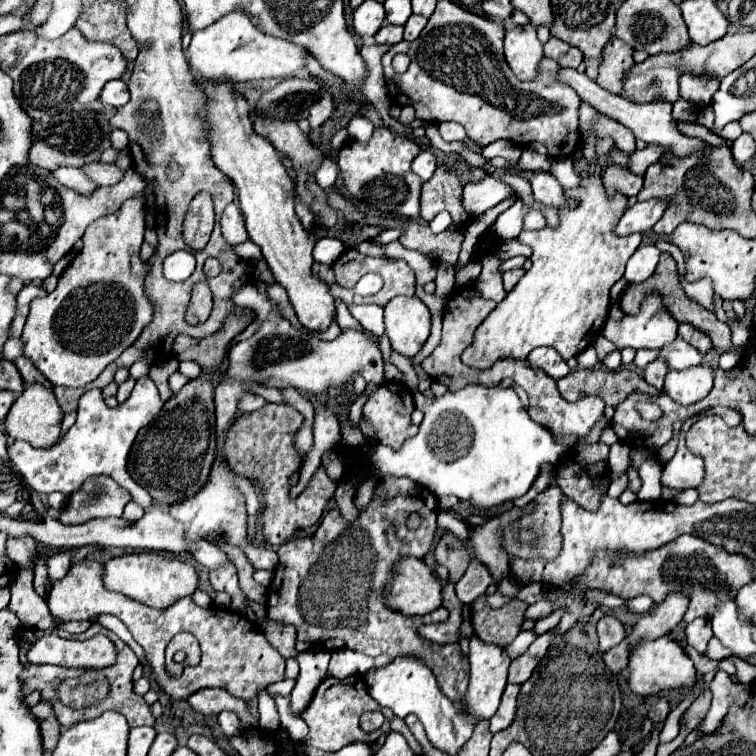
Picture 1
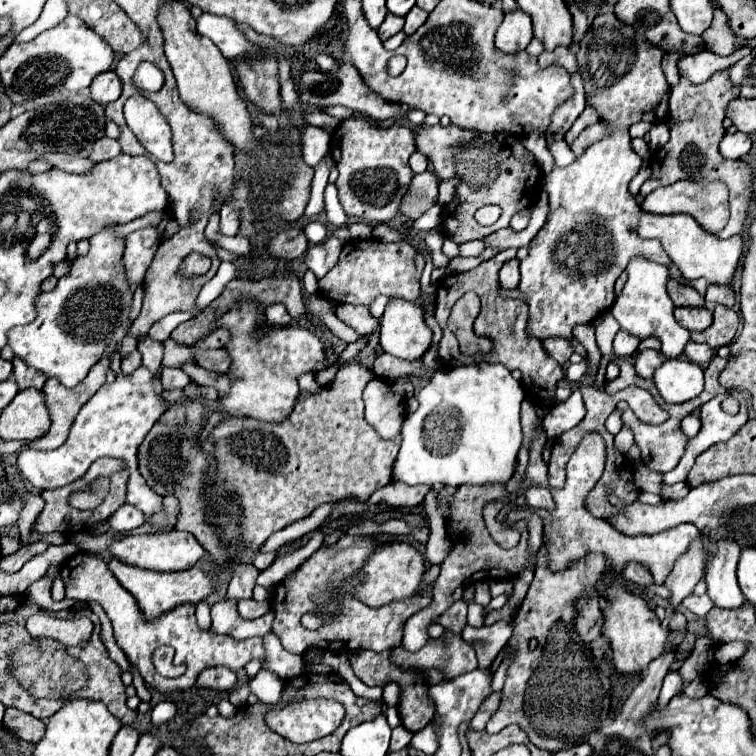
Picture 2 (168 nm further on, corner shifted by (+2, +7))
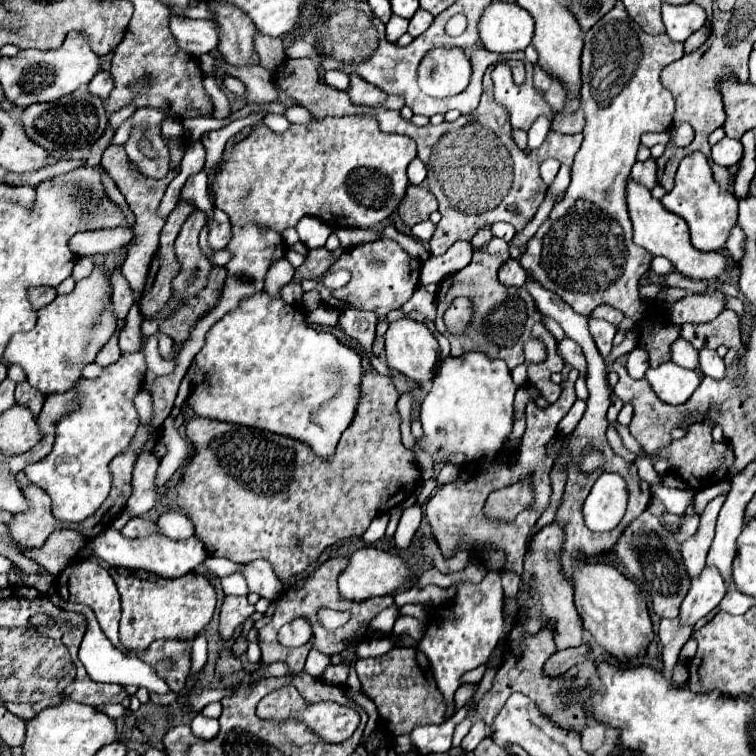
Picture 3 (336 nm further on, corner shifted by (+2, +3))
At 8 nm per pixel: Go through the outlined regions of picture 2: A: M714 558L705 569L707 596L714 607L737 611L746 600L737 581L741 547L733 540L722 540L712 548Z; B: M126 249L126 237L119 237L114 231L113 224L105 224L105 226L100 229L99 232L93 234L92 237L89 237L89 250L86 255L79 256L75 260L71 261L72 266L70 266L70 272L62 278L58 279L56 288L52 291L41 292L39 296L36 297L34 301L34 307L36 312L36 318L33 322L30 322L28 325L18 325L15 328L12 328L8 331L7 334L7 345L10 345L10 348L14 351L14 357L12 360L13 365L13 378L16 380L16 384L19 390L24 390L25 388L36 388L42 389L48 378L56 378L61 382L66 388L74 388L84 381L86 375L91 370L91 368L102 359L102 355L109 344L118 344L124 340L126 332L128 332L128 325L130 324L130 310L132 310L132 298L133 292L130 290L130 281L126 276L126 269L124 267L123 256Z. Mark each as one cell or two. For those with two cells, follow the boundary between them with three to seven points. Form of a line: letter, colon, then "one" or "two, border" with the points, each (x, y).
A: one
B: two, border (15, 355), (18, 355), (47, 378)

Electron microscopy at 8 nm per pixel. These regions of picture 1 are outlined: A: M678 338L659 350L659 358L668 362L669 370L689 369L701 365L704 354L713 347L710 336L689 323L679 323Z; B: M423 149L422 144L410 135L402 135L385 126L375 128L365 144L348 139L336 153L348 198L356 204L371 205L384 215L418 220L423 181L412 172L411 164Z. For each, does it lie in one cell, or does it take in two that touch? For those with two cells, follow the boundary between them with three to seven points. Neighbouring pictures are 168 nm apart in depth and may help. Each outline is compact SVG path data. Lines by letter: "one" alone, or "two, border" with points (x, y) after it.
A: two, border (679, 337), (692, 345), (704, 353)
B: one

